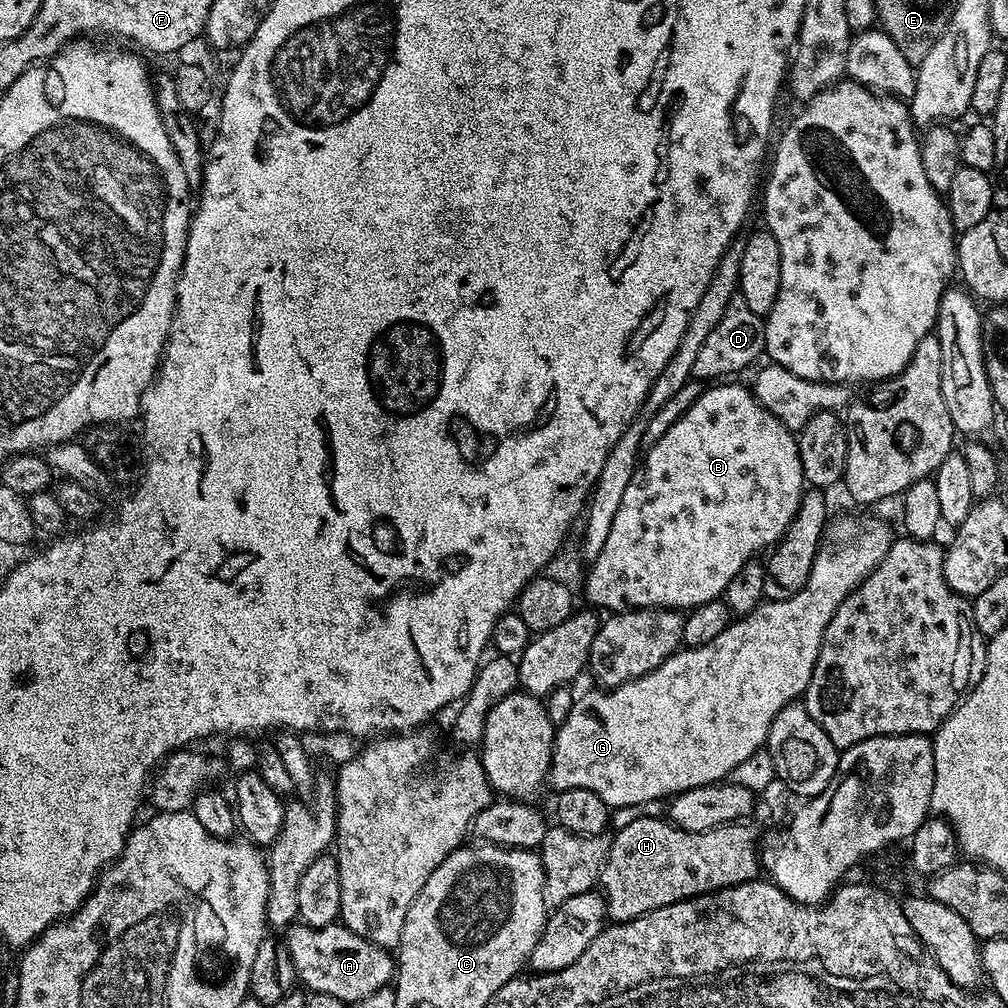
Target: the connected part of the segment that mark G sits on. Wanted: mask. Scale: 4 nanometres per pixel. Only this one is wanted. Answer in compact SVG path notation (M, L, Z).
M840 516L837 520L836 517L829 519L824 529L824 539L820 541L816 561L810 570L810 578L806 582L806 586L802 586L802 590L798 590L798 594L794 594L794 598L761 602L748 616L733 619L728 628L722 630L722 634L718 634L718 638L714 638L714 642L706 642L706 646L698 646L697 648L681 647L670 658L666 658L666 662L662 662L662 666L650 670L646 675L640 676L636 680L620 684L617 688L608 691L595 690L596 692L582 694L580 692L575 697L570 714L556 728L554 746L552 747L552 765L548 771L550 784L553 784L560 792L571 788L594 790L594 794L598 794L598 798L602 798L602 802L606 802L609 809L615 810L635 804L664 802L680 792L698 786L715 784L731 777L733 770L742 766L742 762L746 762L746 758L750 758L750 754L761 751L767 745L770 726L774 722L774 718L778 718L780 711L788 704L799 701L803 697L804 691L808 689L810 678L814 674L814 662L818 662L818 650L826 626L830 626L830 618L834 618L838 606L842 606L846 597L878 567L882 558L886 558L893 539L892 528L884 520L866 520L862 516Z

